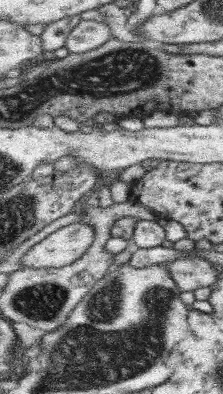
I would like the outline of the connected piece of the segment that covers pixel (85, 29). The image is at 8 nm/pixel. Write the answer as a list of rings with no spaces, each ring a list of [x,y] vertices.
[[[84,19],[70,33],[66,47],[71,53],[82,54],[96,50],[108,41],[110,41],[110,26],[108,26],[108,23]]]

